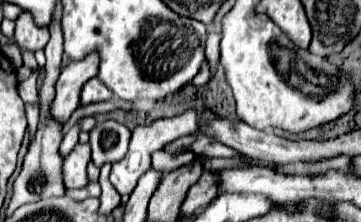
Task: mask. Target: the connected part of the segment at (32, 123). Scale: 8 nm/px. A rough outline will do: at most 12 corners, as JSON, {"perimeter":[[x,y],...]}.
{"perimeter":[[39,104],[25,105],[29,142],[34,139],[39,122]]}

